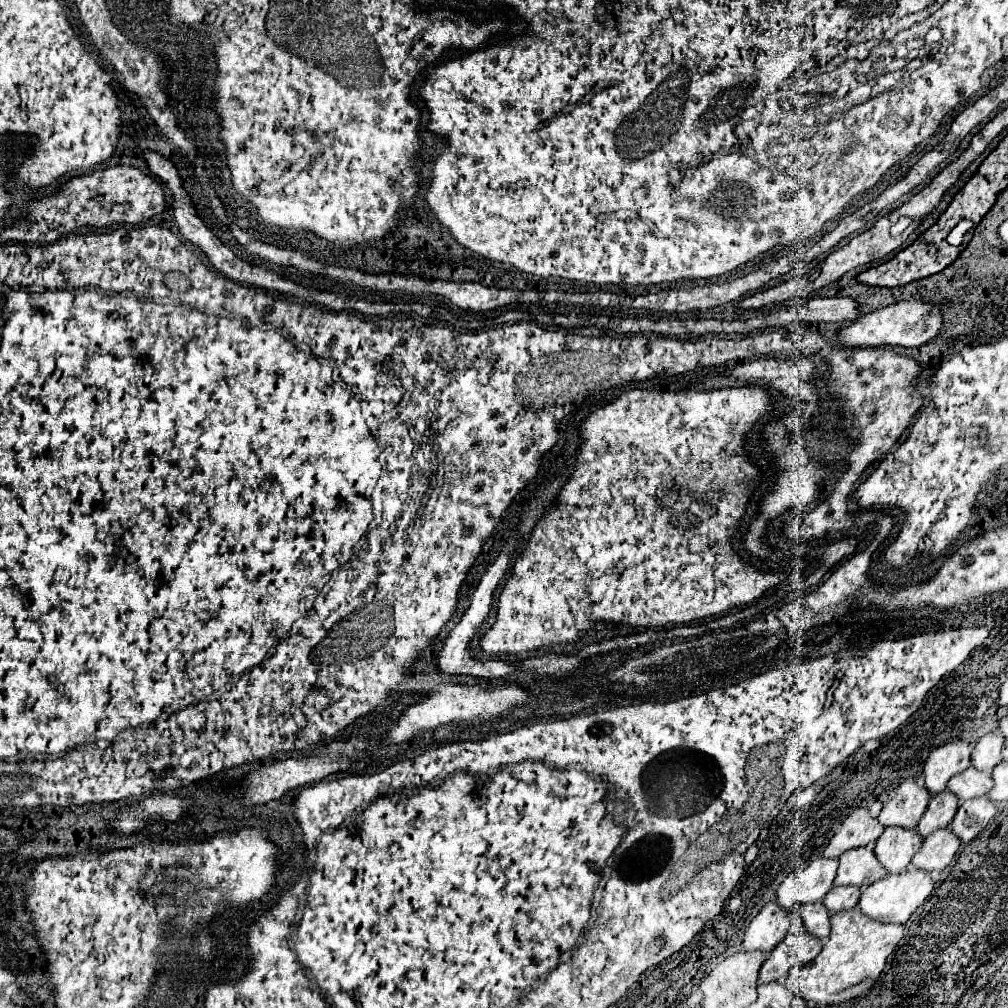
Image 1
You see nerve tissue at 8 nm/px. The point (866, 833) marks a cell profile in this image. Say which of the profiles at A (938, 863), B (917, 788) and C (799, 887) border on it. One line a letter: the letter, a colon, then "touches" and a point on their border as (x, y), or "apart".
A: apart
B: touches (879, 822)
C: touches (829, 858)

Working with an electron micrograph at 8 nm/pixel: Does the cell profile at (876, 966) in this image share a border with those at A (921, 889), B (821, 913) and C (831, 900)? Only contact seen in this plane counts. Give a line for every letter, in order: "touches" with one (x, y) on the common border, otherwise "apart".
A: touches (877, 920)
B: touches (830, 924)
C: touches (844, 909)

